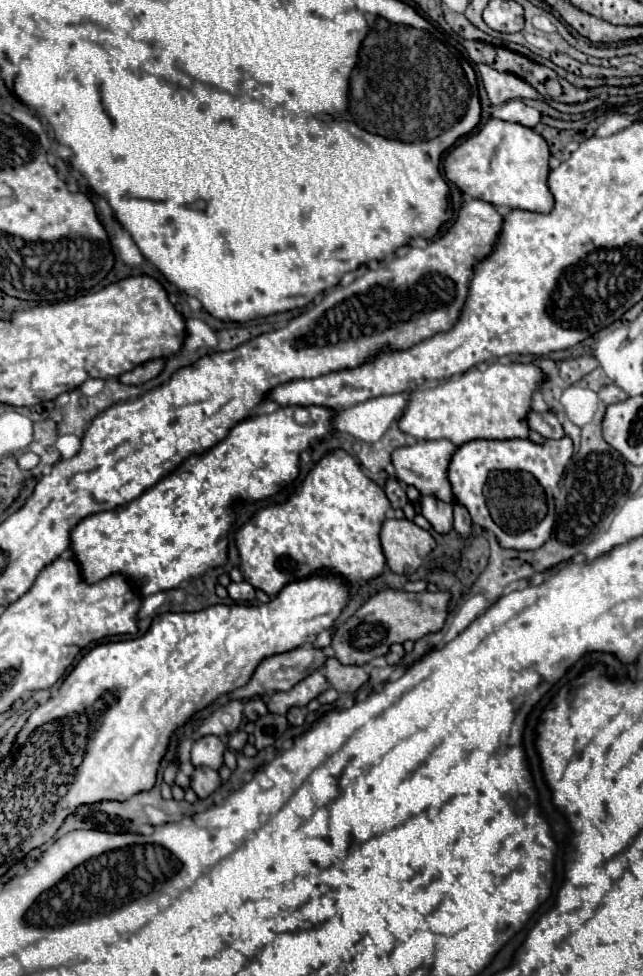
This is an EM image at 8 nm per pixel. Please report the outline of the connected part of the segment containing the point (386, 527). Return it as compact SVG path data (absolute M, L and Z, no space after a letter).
M386 519L380 531L388 567L396 575L416 573L424 559L436 549L434 537L408 519Z

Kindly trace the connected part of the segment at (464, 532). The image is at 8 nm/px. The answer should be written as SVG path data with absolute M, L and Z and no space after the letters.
M454 503L454 531L462 537L462 539L468 539L472 535L472 523L470 523L470 515L468 511Z

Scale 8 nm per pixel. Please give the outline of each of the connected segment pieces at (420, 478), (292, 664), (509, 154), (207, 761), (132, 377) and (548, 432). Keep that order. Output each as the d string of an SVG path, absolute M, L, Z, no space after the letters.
M446 439L440 441L418 441L412 447L398 447L392 453L392 465L396 467L396 477L404 485L412 485L420 491L422 497L432 495L444 503L452 503L450 495L450 481L446 479L446 467L454 455L456 447L452 443L446 443Z
M306 645L282 655L274 655L270 659L264 659L258 665L258 671L252 675L250 683L230 693L230 699L260 697L270 693L270 689L272 693L290 691L296 683L306 679L310 673L324 667L324 663L326 663L324 651L314 645Z
M490 119L478 133L448 153L444 171L462 193L474 199L488 201L496 207L550 213L554 209L554 197L548 189L548 159L550 147L540 133L518 123Z
M206 735L198 739L192 745L192 765L194 767L210 767L210 769L220 769L224 765L224 745L216 735Z
M154 359L150 363L144 363L142 367L136 367L134 371L120 375L118 381L124 385L142 385L142 383L150 381L152 377L156 377L162 369L164 369L164 359Z
M530 411L528 421L530 421L530 429L538 431L538 433L540 433L542 437L546 437L546 439L560 439L560 437L564 437L562 425L558 423L558 419L556 419L554 413L544 413L544 415L540 415L540 413Z

